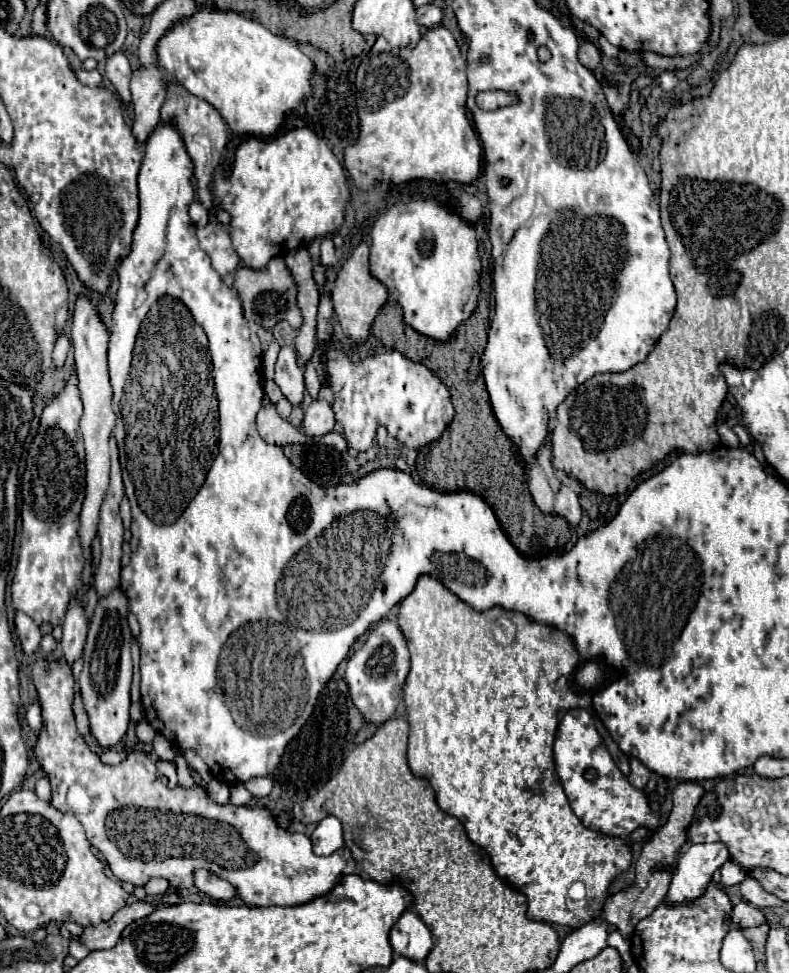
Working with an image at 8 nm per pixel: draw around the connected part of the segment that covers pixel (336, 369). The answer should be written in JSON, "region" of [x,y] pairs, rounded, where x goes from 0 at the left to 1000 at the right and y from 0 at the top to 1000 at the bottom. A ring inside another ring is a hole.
{"region":[[[418,353],[418,398],[426,406],[421,416],[426,435],[431,435],[441,457],[451,464],[469,461],[479,437],[487,437],[492,445],[517,461],[532,461],[553,453],[570,435],[575,420],[570,414],[568,398],[537,375],[510,367],[504,361],[492,361],[446,373],[426,361],[426,353]]]}

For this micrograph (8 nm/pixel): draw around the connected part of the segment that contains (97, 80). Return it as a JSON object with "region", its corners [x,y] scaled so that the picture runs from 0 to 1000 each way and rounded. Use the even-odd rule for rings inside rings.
{"region":[[[104,71],[104,75],[96,75],[96,79],[106,85],[106,87],[129,87],[132,79],[119,71],[119,73],[109,73]]]}

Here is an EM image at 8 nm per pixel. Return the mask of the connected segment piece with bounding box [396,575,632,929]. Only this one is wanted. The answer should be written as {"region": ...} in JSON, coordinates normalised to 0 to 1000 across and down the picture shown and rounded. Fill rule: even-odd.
{"region":[[[535,591],[530,595],[525,607],[504,622],[504,632],[502,632],[504,642],[515,655],[517,669],[520,669],[520,692],[517,692],[515,704],[512,704],[512,723],[515,723],[517,745],[520,745],[517,786],[527,799],[540,799],[542,803],[548,803],[548,811],[553,813],[555,829],[560,834],[568,834],[568,838],[583,842],[596,864],[601,868],[611,871],[619,879],[624,879],[624,891],[626,891],[629,899],[634,903],[654,910],[651,914],[657,914],[659,918],[664,918],[669,922],[669,938],[667,938],[669,945],[700,949],[700,951],[712,951],[712,953],[722,953],[722,955],[735,955],[738,951],[753,947],[760,940],[771,922],[773,910],[778,908],[781,901],[786,901],[796,895],[796,891],[801,887],[801,877],[798,877],[798,871],[793,871],[793,866],[788,862],[771,862],[771,860],[763,860],[763,858],[743,852],[733,844],[733,840],[725,836],[722,825],[715,817],[715,811],[705,799],[702,780],[700,780],[700,766],[705,760],[707,743],[712,741],[712,737],[717,735],[720,729],[735,727],[735,714],[725,708],[725,704],[720,704],[725,690],[735,681],[735,675],[733,675],[730,667],[725,665],[722,655],[717,651],[697,644],[697,642],[687,642],[687,640],[669,636],[662,630],[651,630],[651,640],[657,644],[654,657],[649,663],[636,665],[624,655],[624,638],[634,632],[634,628],[636,628],[634,624],[624,624],[616,628],[601,628],[596,622],[591,622],[586,616],[580,616],[560,597],[555,597],[553,593],[545,593],[545,591]],[[679,807],[687,809],[687,813],[692,813],[689,819],[677,819],[672,815]],[[733,910],[738,910],[741,915],[741,920],[738,920],[736,924],[733,923]]]}

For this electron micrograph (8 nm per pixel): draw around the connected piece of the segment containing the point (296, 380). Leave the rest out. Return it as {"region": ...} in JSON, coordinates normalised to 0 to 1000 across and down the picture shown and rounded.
{"region":[[[357,355],[350,371],[350,396],[357,400],[360,408],[370,414],[378,416],[383,414],[383,404],[385,404],[385,385],[378,375],[375,361],[365,355]]]}

